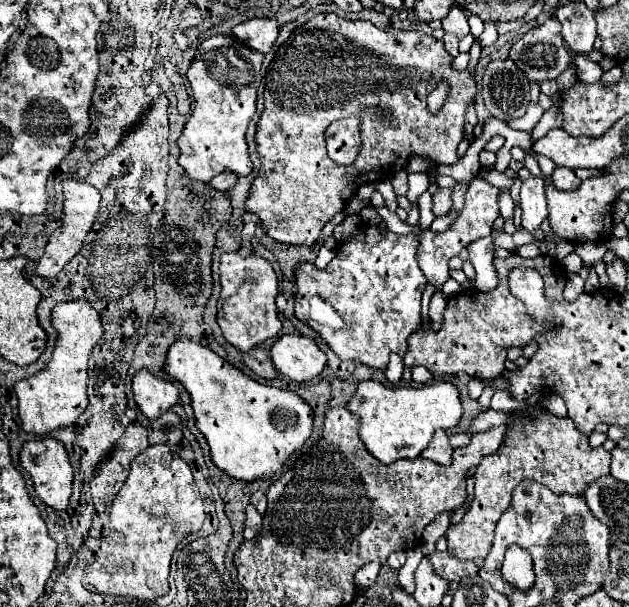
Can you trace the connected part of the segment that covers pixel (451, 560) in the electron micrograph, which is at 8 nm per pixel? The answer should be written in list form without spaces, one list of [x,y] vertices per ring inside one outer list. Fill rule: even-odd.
[[[447,551],[431,552],[427,558],[429,558],[435,574],[441,576],[443,580],[447,580],[447,582],[461,580],[463,576],[473,576],[479,570],[477,562],[459,560],[459,558],[449,555]]]

